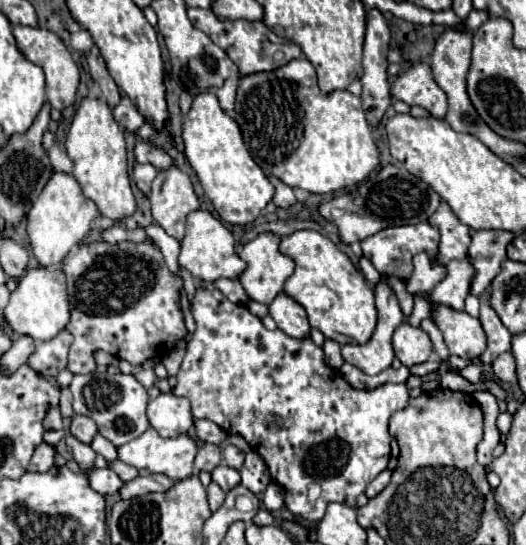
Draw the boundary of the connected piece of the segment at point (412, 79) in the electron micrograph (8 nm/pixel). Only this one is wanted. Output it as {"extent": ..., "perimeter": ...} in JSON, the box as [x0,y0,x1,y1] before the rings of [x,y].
{"extent":[390,63,446,119],"perimeter":[[[416,63],[414,69],[398,75],[390,87],[390,93],[394,99],[400,99],[408,105],[428,109],[438,119],[444,119],[446,115],[446,95],[436,85],[430,63]]]}

